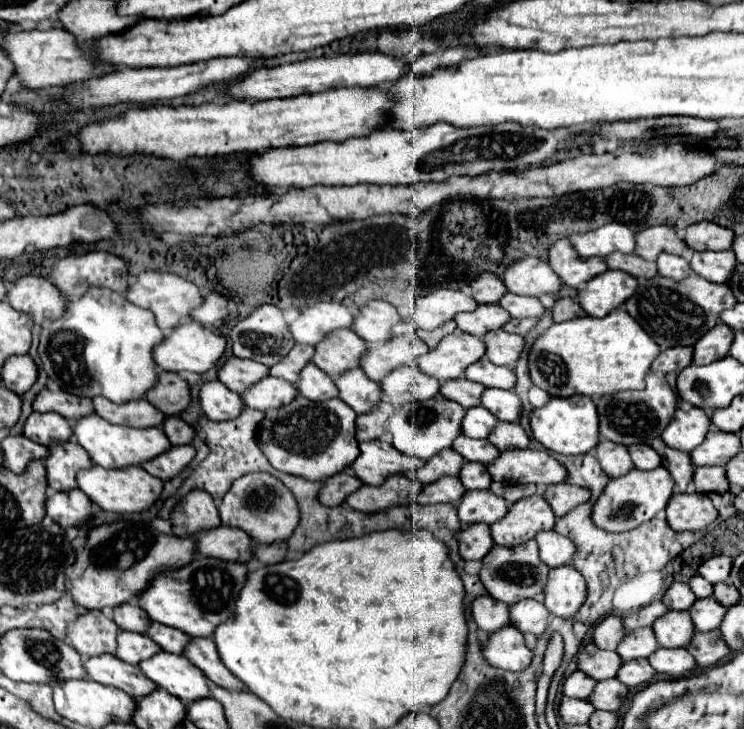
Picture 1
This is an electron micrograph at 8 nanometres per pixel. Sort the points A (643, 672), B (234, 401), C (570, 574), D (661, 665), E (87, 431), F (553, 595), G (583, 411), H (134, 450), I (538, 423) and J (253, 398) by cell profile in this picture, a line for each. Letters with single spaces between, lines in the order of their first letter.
A
B
C F
D
E H
G I
J

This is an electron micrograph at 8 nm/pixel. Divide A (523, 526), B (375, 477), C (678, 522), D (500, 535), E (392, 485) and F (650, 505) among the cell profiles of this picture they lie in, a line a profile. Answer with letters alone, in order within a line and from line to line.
A D
B
C
E
F

